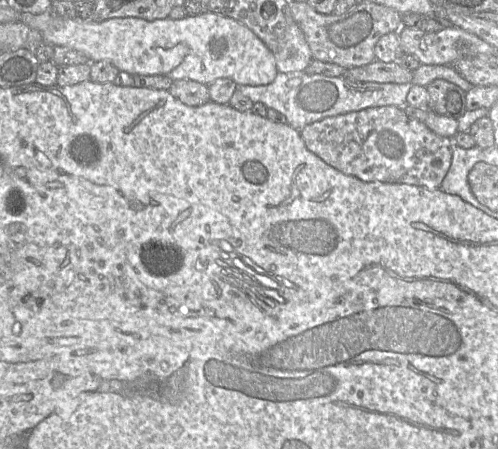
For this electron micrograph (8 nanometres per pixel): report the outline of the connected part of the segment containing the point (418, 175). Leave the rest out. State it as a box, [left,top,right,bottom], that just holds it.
[300,105,455,189]

